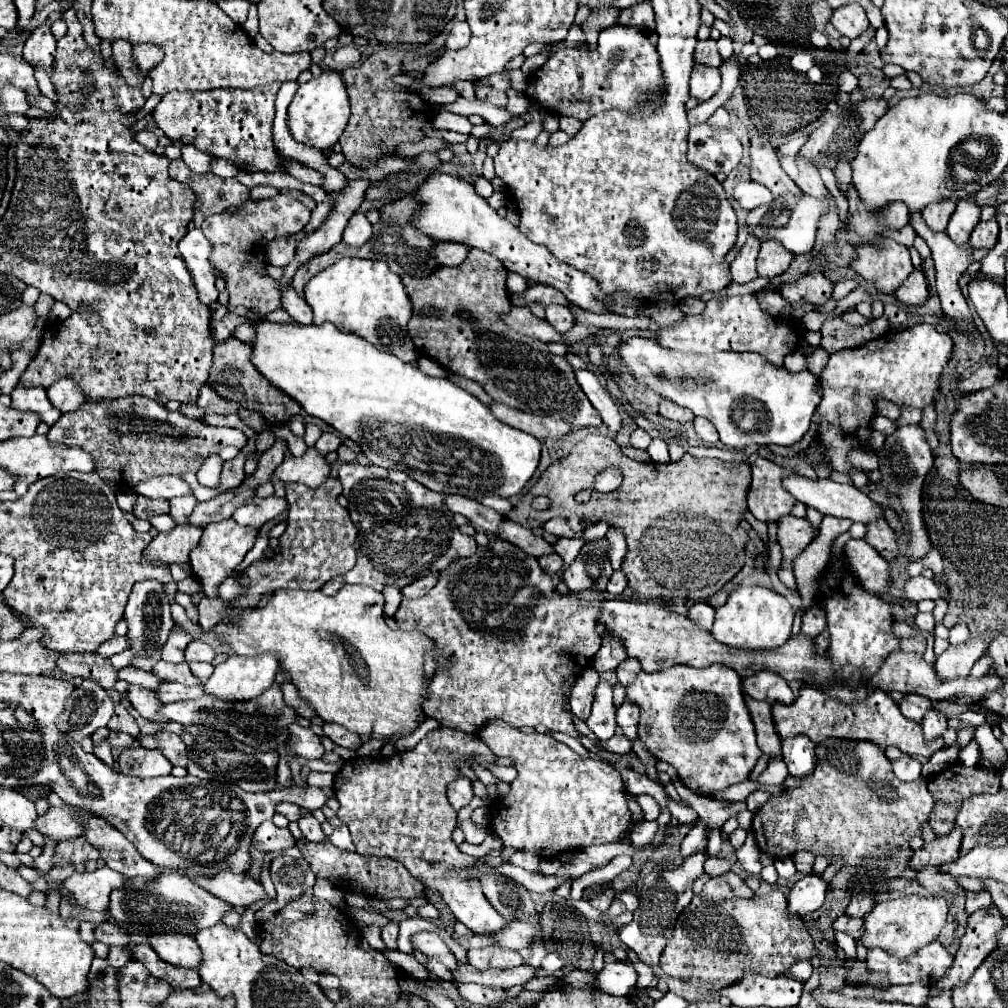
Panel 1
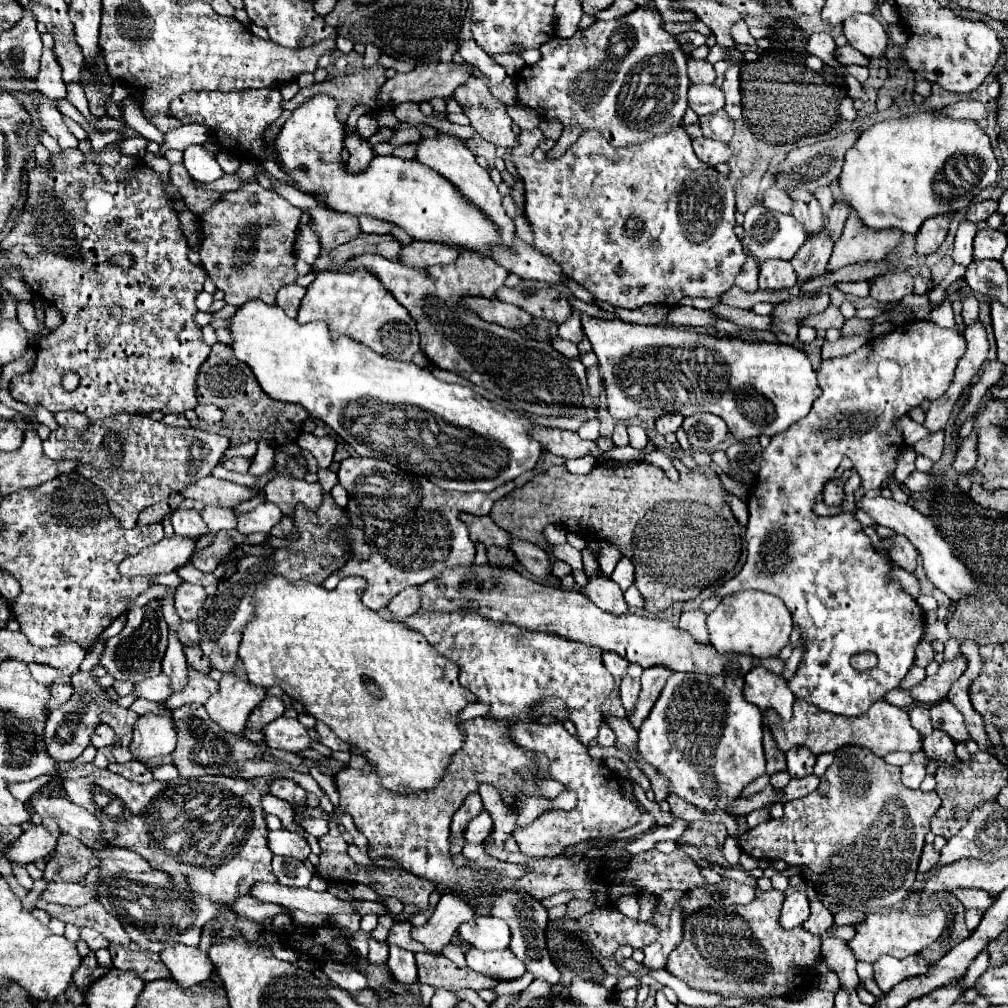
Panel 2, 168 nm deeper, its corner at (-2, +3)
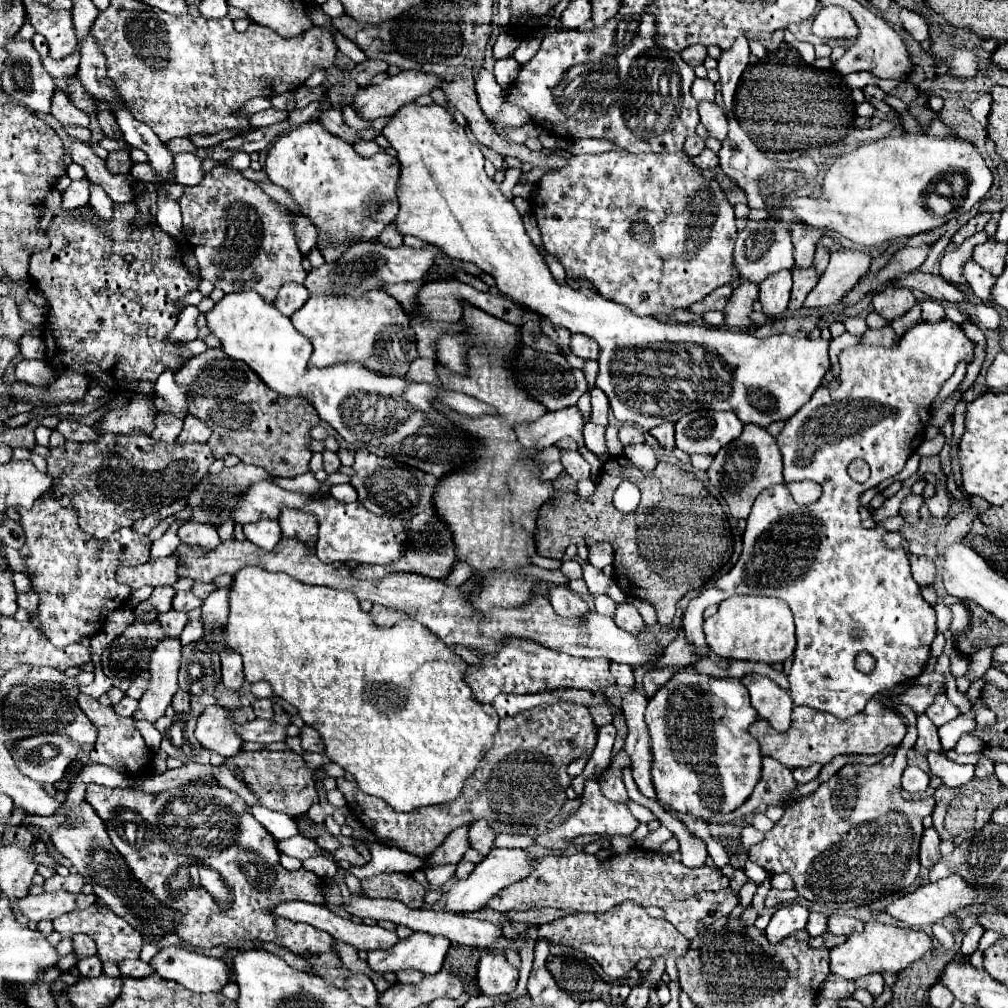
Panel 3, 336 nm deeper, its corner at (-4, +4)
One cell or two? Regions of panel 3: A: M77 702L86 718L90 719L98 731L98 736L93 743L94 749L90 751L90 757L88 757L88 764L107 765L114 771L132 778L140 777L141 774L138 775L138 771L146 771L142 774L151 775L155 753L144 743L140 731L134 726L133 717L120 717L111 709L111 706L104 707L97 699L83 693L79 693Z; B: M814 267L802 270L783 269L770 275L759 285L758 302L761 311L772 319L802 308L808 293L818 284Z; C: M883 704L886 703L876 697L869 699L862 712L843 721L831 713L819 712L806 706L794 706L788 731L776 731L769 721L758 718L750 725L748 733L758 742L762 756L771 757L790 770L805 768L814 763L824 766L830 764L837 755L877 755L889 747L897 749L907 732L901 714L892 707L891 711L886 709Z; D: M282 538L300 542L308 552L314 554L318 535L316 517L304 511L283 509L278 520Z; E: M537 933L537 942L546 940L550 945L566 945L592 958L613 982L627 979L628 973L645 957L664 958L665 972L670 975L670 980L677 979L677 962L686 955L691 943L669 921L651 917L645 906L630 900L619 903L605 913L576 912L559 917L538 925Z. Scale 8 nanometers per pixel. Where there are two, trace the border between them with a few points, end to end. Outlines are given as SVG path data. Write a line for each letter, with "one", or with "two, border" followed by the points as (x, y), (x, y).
A: one
B: two, border (791, 270), (792, 284), (786, 307), (788, 312)
C: one
D: one
E: one

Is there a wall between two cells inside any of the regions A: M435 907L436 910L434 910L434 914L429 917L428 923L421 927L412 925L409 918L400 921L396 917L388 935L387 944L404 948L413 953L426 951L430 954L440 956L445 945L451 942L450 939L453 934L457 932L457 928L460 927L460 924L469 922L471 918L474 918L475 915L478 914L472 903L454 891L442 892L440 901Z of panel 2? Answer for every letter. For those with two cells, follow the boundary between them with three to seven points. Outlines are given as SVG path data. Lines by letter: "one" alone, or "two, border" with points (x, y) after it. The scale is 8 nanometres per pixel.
A: two, border (415, 927), (411, 931), (411, 936), (429, 950), (440, 952)

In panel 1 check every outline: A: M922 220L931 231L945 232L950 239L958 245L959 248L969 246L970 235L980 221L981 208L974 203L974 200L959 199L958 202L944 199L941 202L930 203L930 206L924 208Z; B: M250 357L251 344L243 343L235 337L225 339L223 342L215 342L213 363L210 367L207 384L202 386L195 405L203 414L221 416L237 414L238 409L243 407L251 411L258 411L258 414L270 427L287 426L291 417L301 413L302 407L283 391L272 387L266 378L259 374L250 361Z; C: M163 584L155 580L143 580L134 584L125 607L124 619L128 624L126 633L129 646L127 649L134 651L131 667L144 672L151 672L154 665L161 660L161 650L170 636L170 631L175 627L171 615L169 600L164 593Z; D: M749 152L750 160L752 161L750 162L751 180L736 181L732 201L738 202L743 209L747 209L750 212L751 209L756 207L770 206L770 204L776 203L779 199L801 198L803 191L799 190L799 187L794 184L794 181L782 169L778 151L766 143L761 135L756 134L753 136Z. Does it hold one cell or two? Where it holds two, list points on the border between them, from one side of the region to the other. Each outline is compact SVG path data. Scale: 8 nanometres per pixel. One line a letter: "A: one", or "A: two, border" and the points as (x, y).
A: two, border (957, 202), (947, 222), (945, 232)
B: two, border (206, 385), (220, 397), (235, 401), (241, 406)
C: one
D: two, border (750, 180), (759, 182), (776, 200)

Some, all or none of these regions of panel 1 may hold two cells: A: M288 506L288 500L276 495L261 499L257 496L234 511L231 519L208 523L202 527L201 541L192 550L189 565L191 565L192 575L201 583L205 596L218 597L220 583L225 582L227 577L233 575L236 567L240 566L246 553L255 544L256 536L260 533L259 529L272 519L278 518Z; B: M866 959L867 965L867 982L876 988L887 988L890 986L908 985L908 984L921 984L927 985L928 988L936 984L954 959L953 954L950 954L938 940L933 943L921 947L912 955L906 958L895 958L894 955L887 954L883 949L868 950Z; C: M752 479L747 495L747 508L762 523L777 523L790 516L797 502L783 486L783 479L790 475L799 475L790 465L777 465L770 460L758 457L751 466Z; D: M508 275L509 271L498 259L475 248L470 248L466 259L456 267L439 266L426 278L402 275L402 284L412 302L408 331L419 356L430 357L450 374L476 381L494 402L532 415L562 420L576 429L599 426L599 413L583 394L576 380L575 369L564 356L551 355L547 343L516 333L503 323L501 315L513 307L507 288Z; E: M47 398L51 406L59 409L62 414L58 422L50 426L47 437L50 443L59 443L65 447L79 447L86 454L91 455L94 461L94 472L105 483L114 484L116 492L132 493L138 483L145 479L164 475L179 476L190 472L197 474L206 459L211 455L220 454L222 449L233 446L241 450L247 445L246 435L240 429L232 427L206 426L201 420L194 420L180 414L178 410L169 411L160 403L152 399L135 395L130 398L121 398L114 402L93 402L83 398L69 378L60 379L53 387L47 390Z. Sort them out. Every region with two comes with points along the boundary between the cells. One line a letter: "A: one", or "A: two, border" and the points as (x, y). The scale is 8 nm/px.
A: two, border (231, 518), (239, 524), (251, 526), (258, 530)
B: one
C: one
D: one
E: two, border (87, 401), (79, 408), (63, 414)

